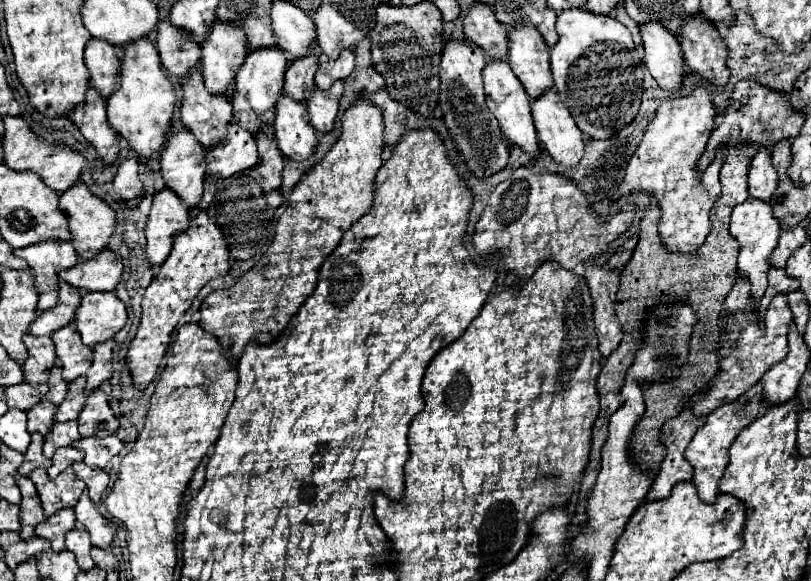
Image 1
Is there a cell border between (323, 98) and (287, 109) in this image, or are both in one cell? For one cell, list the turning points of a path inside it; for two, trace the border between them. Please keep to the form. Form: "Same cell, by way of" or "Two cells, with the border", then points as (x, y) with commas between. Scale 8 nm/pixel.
Two cells, with the border (305, 102), (310, 116), (310, 123), (312, 124), (312, 127), (314, 127), (314, 129), (316, 129), (316, 131), (320, 135)

